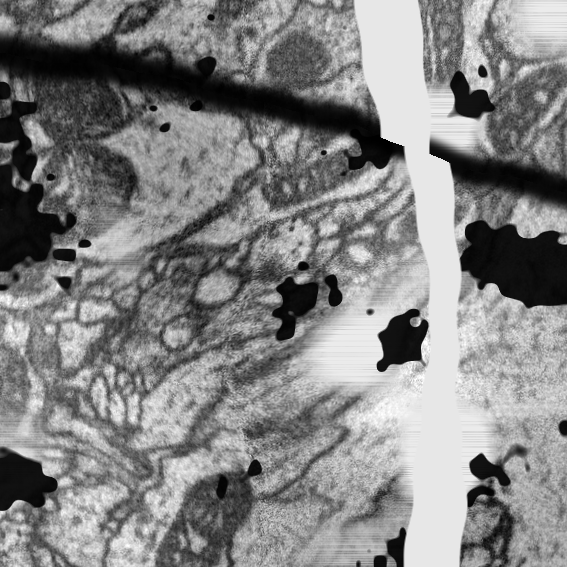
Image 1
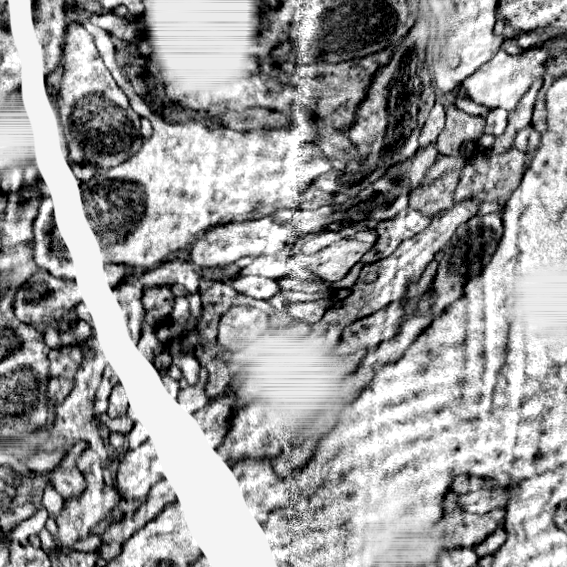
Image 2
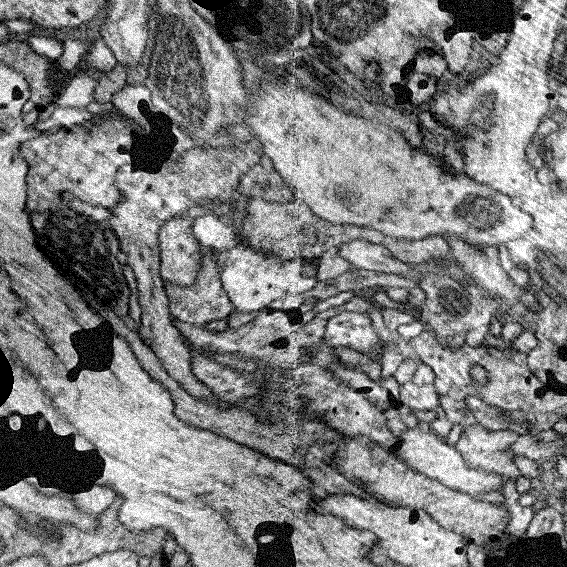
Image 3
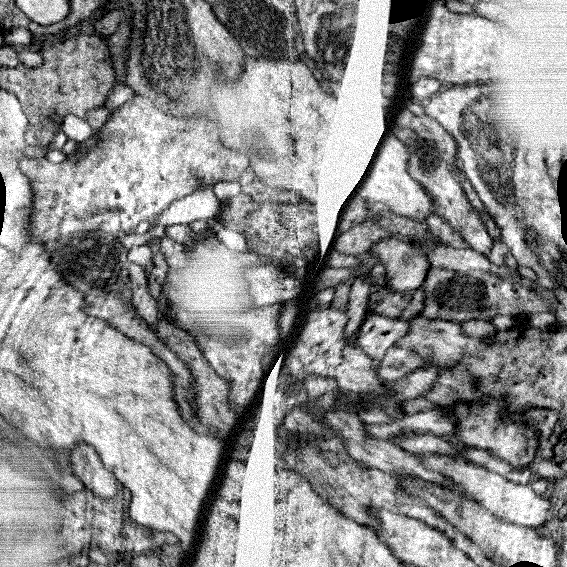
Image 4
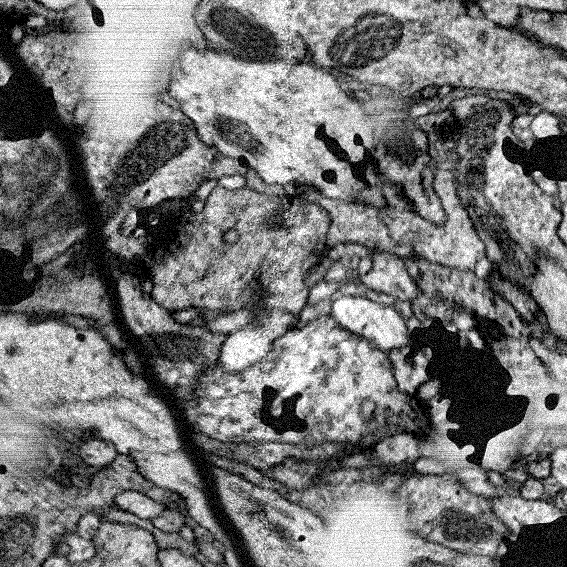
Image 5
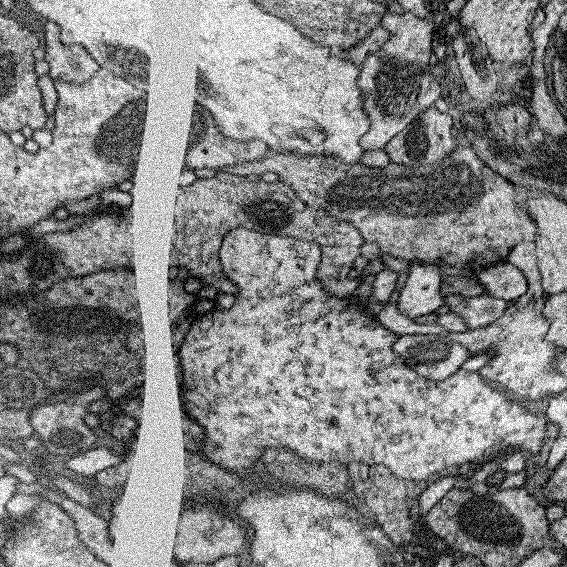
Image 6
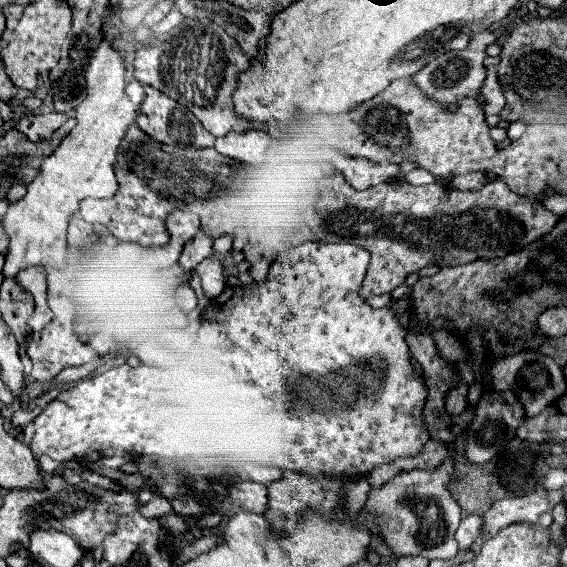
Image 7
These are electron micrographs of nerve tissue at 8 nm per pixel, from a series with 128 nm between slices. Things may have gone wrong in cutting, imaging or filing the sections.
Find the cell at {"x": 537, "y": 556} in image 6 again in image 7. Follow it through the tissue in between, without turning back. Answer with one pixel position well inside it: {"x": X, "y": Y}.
{"x": 57, "y": 550}

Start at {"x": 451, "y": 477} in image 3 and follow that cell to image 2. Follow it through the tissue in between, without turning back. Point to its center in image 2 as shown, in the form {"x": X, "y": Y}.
{"x": 137, "y": 473}

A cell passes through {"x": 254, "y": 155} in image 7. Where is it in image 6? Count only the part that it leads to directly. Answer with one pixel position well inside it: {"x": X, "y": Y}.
{"x": 373, "y": 159}

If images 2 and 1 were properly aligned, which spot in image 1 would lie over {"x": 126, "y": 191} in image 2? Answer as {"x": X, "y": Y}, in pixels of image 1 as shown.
{"x": 110, "y": 162}

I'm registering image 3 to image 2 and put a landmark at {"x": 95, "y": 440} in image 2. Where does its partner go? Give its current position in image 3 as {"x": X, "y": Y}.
{"x": 465, "y": 424}

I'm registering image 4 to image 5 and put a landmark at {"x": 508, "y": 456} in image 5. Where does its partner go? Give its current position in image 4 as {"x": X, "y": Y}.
{"x": 521, "y": 444}

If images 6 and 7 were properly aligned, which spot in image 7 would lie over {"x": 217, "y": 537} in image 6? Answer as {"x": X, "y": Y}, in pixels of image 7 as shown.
{"x": 414, "y": 538}

